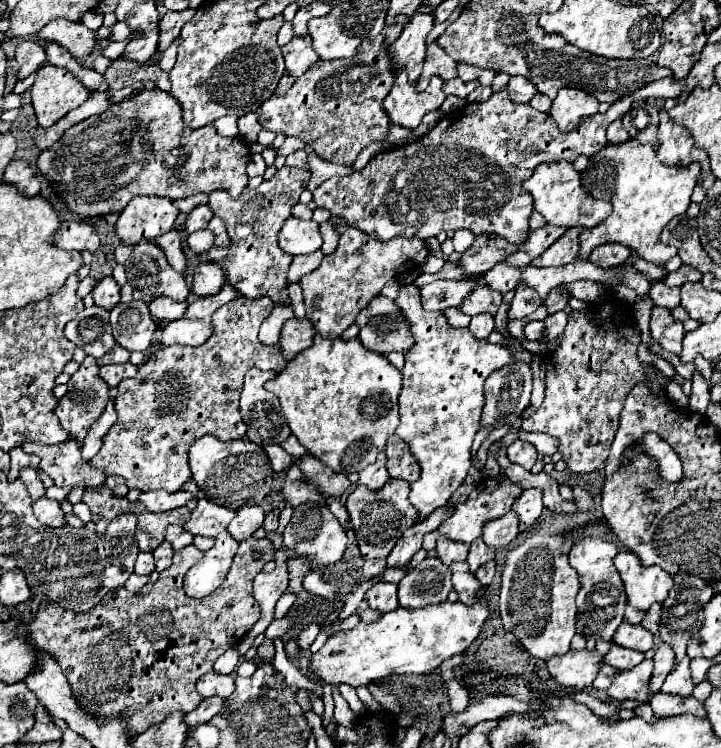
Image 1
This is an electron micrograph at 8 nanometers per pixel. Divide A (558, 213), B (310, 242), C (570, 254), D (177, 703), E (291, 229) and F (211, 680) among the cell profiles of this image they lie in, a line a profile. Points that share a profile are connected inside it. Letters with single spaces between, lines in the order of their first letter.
A
B E
C
D
F

